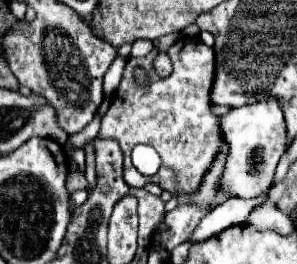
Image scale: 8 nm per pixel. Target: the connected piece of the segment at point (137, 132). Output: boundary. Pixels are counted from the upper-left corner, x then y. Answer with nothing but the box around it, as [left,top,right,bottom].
[99,37,223,195]

